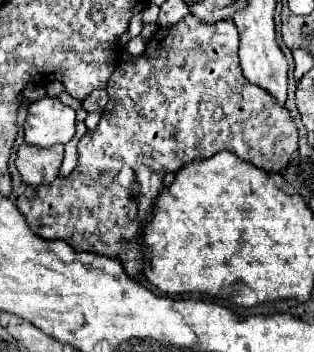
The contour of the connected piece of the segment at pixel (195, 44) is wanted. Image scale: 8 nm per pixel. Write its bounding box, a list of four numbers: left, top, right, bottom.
[16,16,298,278]

